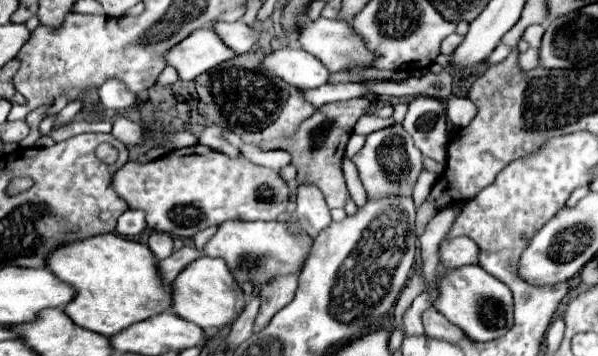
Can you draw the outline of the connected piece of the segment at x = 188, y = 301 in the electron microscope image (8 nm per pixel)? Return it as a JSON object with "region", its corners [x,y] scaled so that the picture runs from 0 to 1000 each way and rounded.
{"region":[[[336,719],[313,742],[303,770],[293,781],[286,803],[286,871],[299,893],[329,910],[339,927],[366,927],[406,871],[410,860],[410,831],[396,809],[393,781],[386,775],[380,742],[366,725],[346,725]]]}

